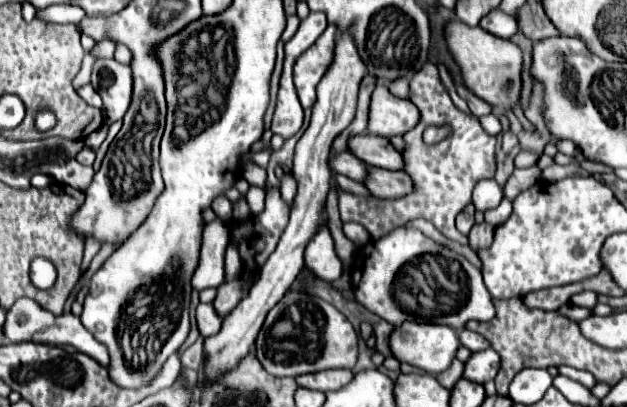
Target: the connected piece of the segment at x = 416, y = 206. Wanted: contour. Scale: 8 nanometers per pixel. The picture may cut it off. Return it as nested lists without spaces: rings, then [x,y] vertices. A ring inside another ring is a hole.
[[[426,64],[418,74],[412,76],[410,80],[410,100],[418,106],[422,118],[420,124],[404,134],[406,140],[406,172],[414,180],[416,190],[410,196],[396,198],[396,200],[364,200],[354,194],[342,192],[338,196],[338,208],[340,208],[340,218],[342,222],[358,222],[366,226],[370,236],[374,240],[390,234],[394,228],[404,226],[406,222],[414,218],[426,218],[430,220],[448,240],[460,242],[468,246],[468,238],[460,234],[454,226],[454,218],[466,208],[466,204],[472,202],[472,190],[474,184],[490,172],[494,176],[496,170],[496,160],[494,160],[494,146],[496,138],[486,134],[478,122],[476,116],[466,114],[454,106],[450,100],[448,90],[444,88],[436,64]],[[428,126],[450,126],[452,132],[448,138],[444,138],[438,144],[424,144],[422,142],[422,132]]]

